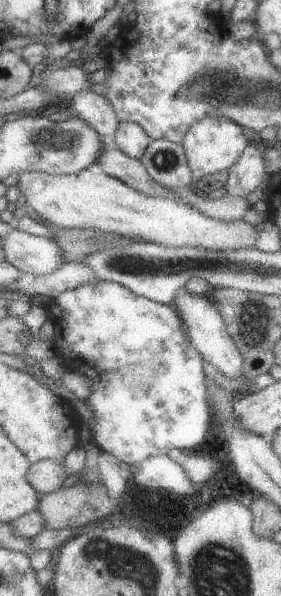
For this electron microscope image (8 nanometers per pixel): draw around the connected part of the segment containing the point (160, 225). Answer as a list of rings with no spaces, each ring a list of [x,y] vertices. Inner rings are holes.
[[[95,163],[79,174],[50,175],[40,172],[28,171],[16,174],[16,188],[20,193],[20,203],[26,211],[31,210],[42,223],[59,228],[72,229],[96,229],[106,233],[116,234],[126,240],[148,242],[158,246],[170,246],[170,248],[202,248],[202,250],[218,250],[218,252],[234,252],[254,248],[254,242],[258,238],[258,227],[254,227],[242,220],[217,220],[209,218],[189,205],[168,200],[162,196],[147,196],[136,192],[128,184],[120,182],[112,176],[107,176],[100,171]]]

